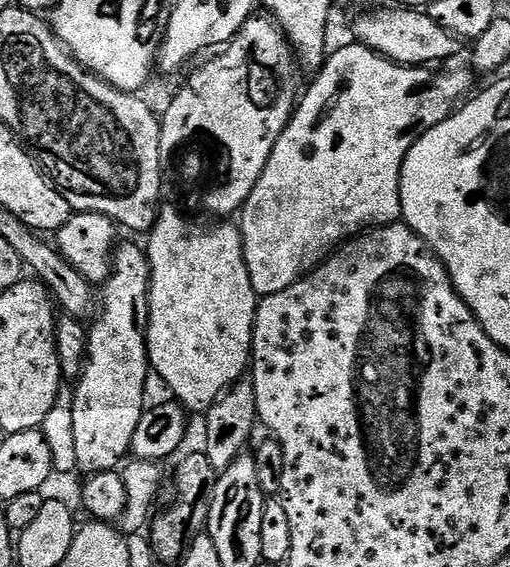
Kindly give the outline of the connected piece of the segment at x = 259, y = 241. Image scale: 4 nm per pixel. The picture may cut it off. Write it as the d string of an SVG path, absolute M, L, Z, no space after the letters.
M352 45L345 46L342 50L335 51L334 54L332 51L326 57L325 65L316 71L314 78L317 79L310 84L309 91L306 94L304 91L300 95L293 117L285 125L285 131L279 136L279 140L271 152L271 160L267 160L267 168L263 168L263 176L259 176L251 196L239 211L239 219L241 218L239 229L245 249L247 272L251 276L251 284L259 296L283 292L287 288L291 288L291 284L295 284L307 274L312 274L334 250L348 242L350 238L378 226L394 225L401 218L401 169L407 152L428 130L435 128L435 124L439 124L444 118L449 117L454 110L458 109L462 99L474 89L474 87L472 88L474 75L468 69L466 69L467 71L449 70L446 74L436 74L433 71L436 69L423 66L401 66L397 62L383 57L382 54L368 50L363 45Z

